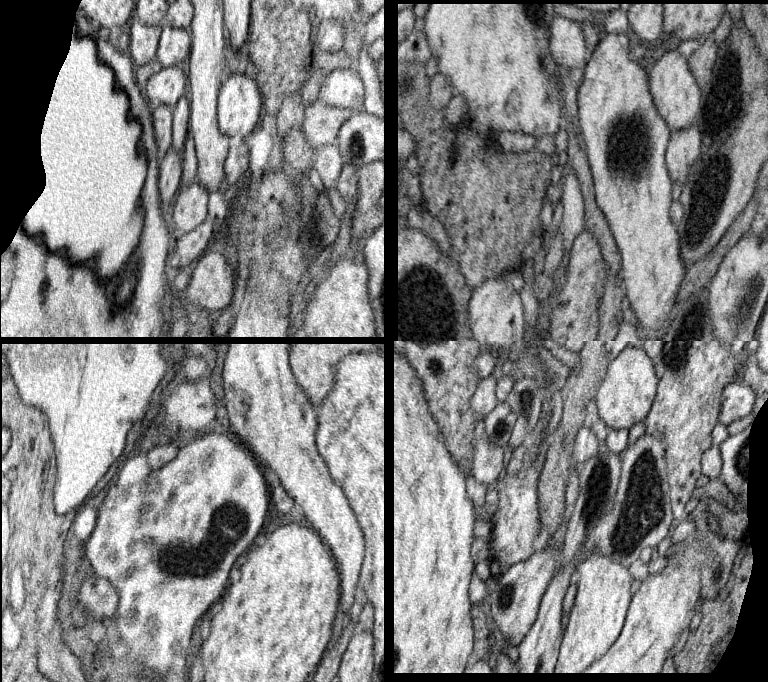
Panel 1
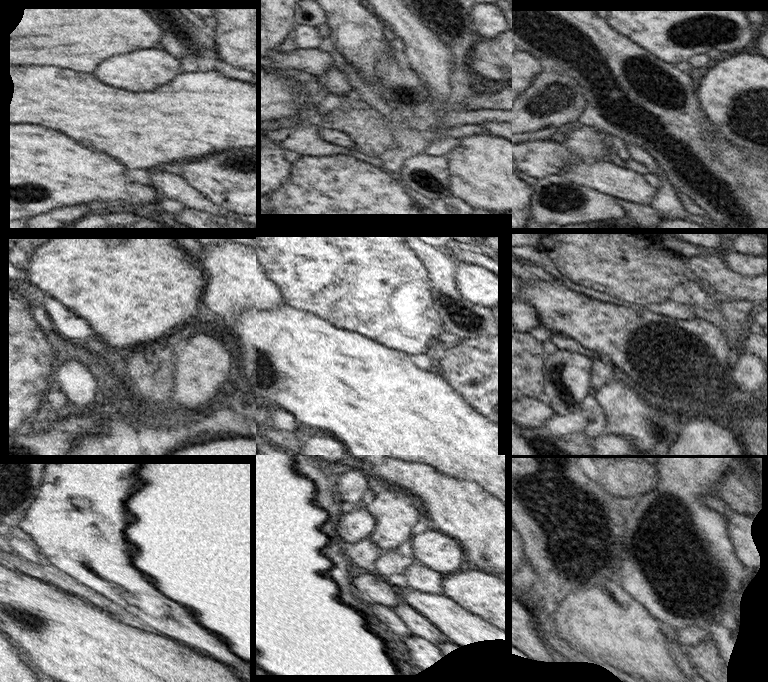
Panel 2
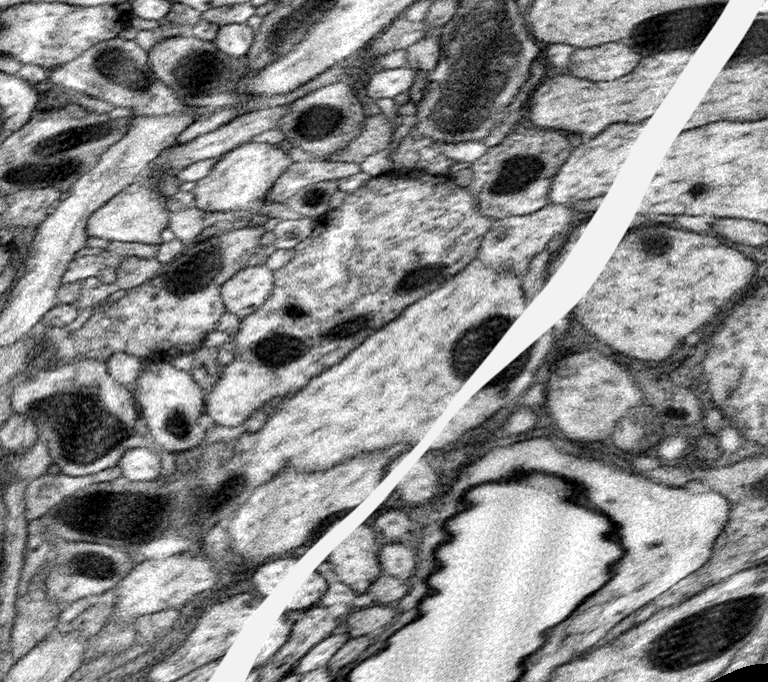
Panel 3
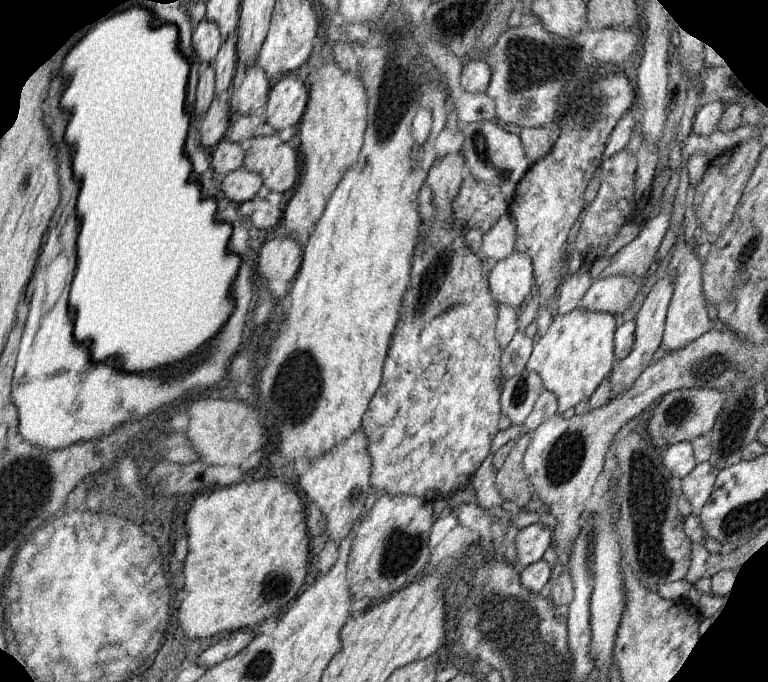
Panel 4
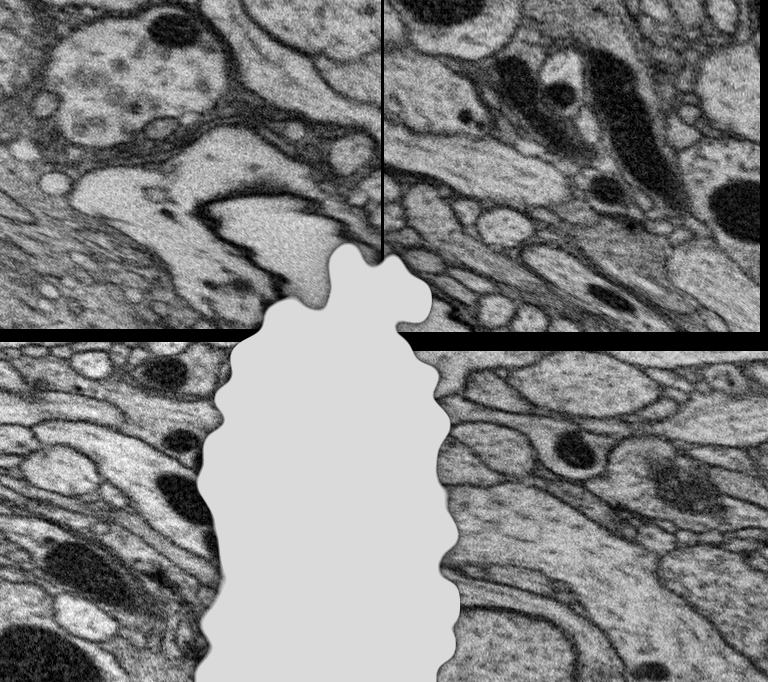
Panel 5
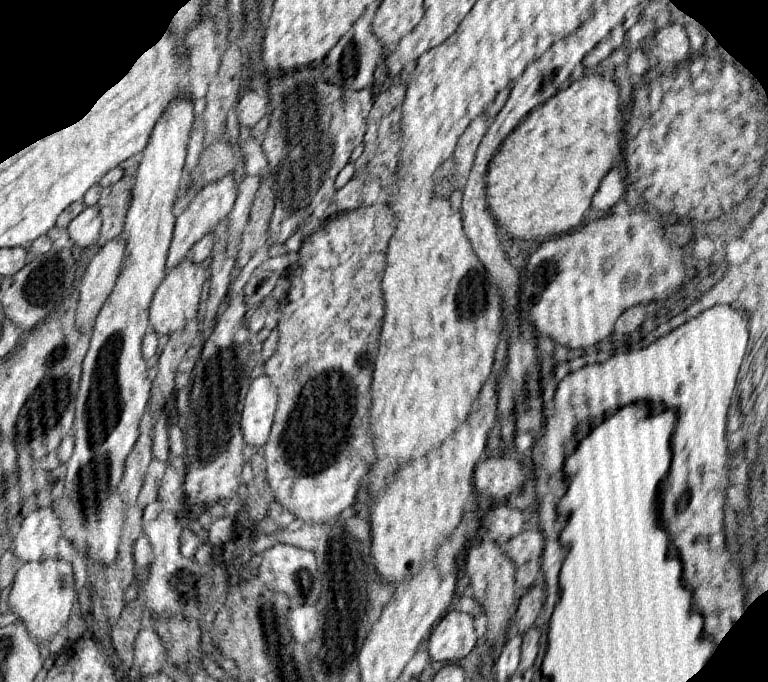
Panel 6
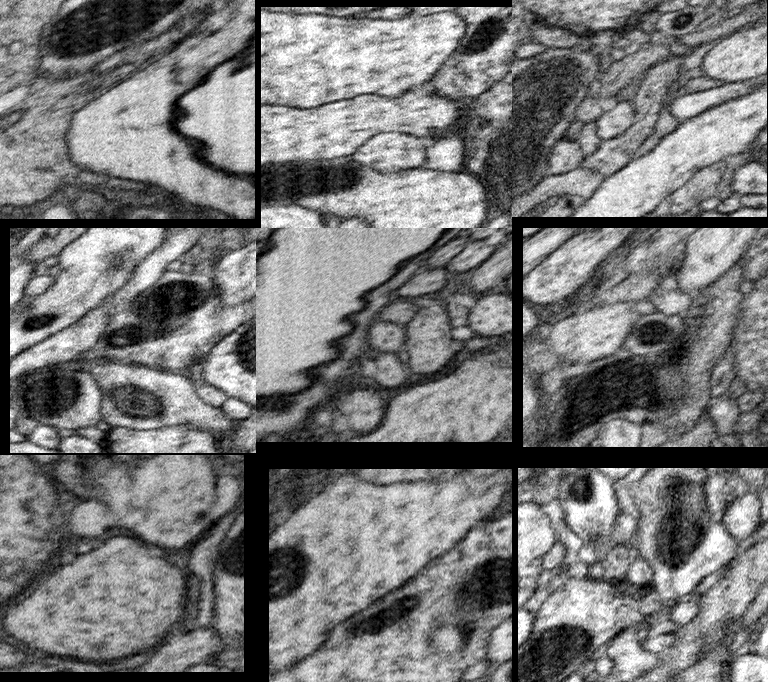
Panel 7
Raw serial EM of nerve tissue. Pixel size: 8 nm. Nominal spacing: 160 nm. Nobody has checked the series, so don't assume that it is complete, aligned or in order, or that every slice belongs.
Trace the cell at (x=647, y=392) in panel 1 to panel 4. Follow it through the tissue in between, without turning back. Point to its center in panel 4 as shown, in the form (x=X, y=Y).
(x=575, y=354)

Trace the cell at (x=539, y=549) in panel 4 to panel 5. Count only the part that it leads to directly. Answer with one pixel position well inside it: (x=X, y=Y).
(x=17, y=440)

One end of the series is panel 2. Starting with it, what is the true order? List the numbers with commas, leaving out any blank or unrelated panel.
2, 4, 3, 7, 6, 5, 1

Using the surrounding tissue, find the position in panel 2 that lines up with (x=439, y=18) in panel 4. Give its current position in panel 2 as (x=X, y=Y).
(x=613, y=515)

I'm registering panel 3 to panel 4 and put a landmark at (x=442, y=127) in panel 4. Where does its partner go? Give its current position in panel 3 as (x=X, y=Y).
(x=186, y=452)

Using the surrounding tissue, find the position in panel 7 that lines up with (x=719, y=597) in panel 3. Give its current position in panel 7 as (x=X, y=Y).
(x=73, y=65)

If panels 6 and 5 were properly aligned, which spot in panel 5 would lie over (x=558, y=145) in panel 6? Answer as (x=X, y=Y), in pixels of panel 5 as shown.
(x=480, y=649)

